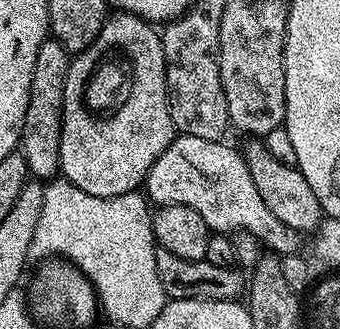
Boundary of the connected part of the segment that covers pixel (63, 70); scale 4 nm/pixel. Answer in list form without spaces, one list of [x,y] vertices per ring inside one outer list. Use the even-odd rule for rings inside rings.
[[[45,40],[42,48],[38,48],[38,60],[34,60],[34,76],[30,80],[30,100],[26,104],[26,116],[18,147],[19,153],[23,154],[28,165],[28,173],[33,179],[52,180],[60,174],[60,145],[64,127],[64,85],[69,61],[70,55],[67,48],[55,40]]]

